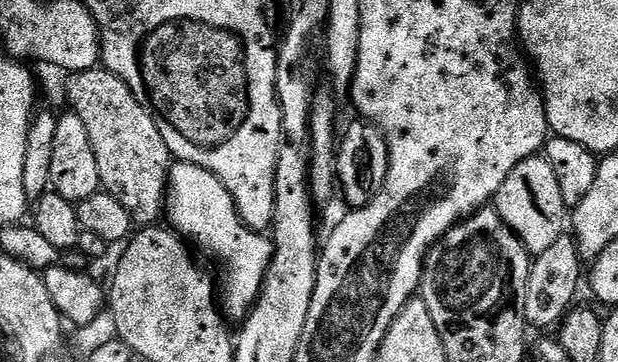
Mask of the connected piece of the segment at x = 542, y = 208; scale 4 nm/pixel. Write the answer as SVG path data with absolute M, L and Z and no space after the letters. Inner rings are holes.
M543 156L526 158L519 164L505 184L501 184L499 193L493 199L493 206L499 211L501 220L509 224L509 228L532 255L541 254L552 247L553 240L565 233L563 221L569 218L569 208L561 196L561 184L557 184L557 176L553 176L553 168Z

